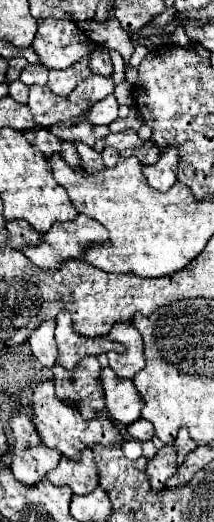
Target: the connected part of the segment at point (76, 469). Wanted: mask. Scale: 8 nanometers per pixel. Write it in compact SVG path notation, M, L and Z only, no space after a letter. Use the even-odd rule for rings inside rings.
M82 452L82 460L62 458L58 468L46 476L56 486L70 486L74 494L86 496L98 488L98 468L92 452Z

